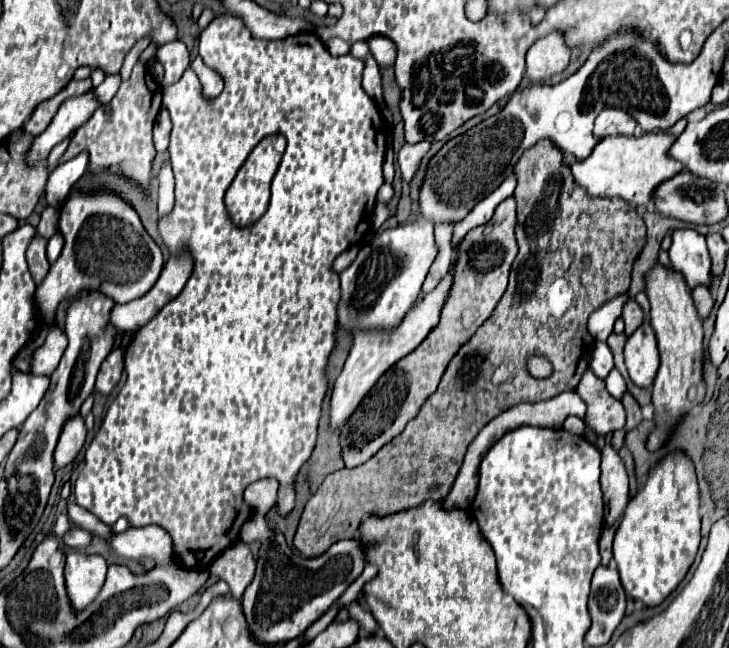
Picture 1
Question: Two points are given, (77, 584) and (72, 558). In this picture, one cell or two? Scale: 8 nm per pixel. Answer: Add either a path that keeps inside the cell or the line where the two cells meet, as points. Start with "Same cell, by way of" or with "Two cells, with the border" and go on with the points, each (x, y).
Same cell, by way of (73, 571)

